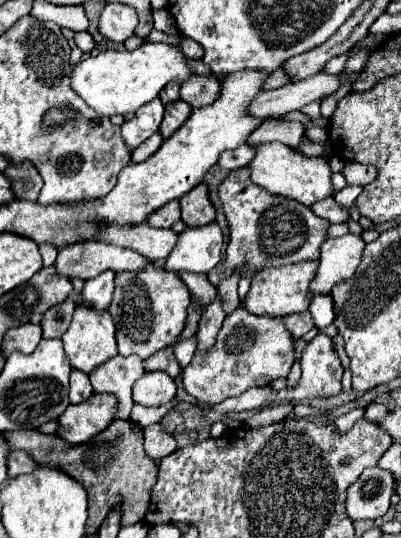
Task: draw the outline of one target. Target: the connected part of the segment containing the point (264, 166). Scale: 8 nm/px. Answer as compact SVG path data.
M265 142L265 144L251 144L255 148L255 156L249 162L251 182L265 188L271 194L293 198L305 206L311 206L317 200L323 200L333 194L331 186L331 168L325 158L311 158L303 152L289 148L281 142Z

